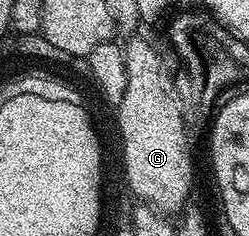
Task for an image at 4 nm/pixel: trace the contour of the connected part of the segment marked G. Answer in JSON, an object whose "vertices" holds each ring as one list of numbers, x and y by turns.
{"vertices":[[141,35,126,41,129,42,124,42,123,52,127,91,123,91,123,99,116,105,125,133,126,154,122,157,122,168,126,185,136,200,149,204,158,212,173,215,188,204,195,155,186,150,185,137,181,137,181,121,177,121,178,99,171,87,169,90,169,77,156,47,144,41]]}

